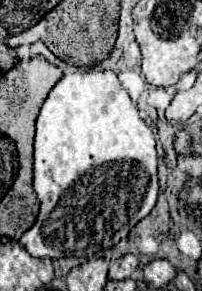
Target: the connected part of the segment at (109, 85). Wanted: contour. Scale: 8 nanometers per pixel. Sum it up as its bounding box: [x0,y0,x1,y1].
[19,29,176,257]

